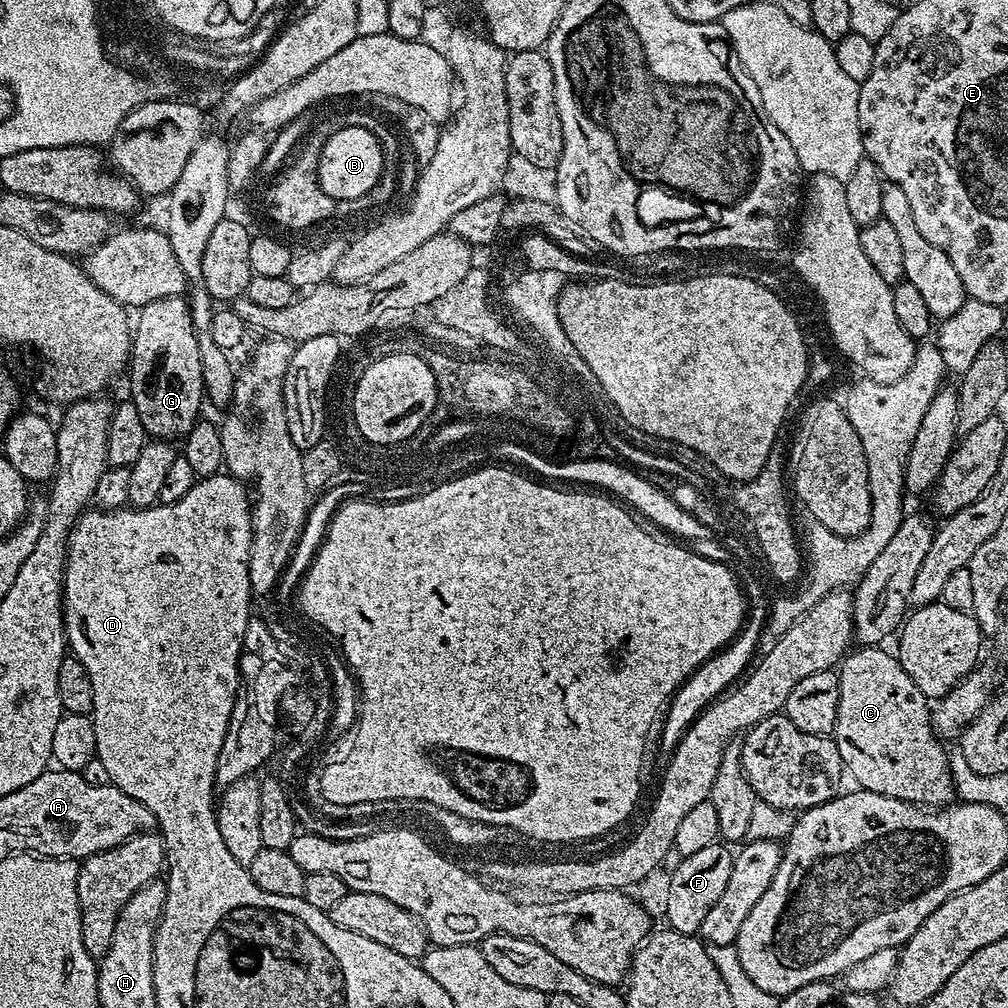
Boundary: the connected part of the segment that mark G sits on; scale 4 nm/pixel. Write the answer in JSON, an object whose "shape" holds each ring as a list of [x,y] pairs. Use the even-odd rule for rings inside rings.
{"shape":[[[183,295],[158,298],[139,309],[137,316],[140,317],[134,320],[130,357],[130,402],[138,406],[142,426],[146,426],[149,437],[172,442],[187,436],[201,419],[200,403],[206,400],[198,333]]]}

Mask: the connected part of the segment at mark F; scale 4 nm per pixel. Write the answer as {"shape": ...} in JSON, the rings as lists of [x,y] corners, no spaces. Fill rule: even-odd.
{"shape":[[[717,842],[679,861],[680,865],[673,870],[672,877],[668,880],[668,905],[664,908],[668,915],[667,927],[687,936],[699,933],[710,906],[714,906],[718,898],[722,898],[722,890],[726,890],[726,882],[730,882],[733,853],[727,852],[723,847],[727,848],[723,843]]]}

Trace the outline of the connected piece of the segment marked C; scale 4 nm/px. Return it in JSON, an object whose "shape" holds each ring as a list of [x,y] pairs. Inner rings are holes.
{"shape":[[[860,646],[857,649],[857,652],[855,650],[849,651],[838,665],[840,689],[838,690],[838,718],[836,719],[834,739],[847,775],[849,777],[852,775],[860,783],[857,785],[863,791],[886,794],[890,798],[905,800],[907,804],[927,806],[932,810],[951,805],[957,799],[956,787],[952,781],[952,765],[949,753],[944,753],[943,746],[945,747],[945,745],[942,743],[941,737],[936,735],[936,729],[932,727],[932,708],[929,701],[922,694],[922,690],[918,690],[918,686],[914,686],[914,678],[910,678],[910,674],[906,674],[906,670],[902,670],[899,659],[891,651],[888,651],[889,653],[883,652],[885,649],[880,646]]]}

